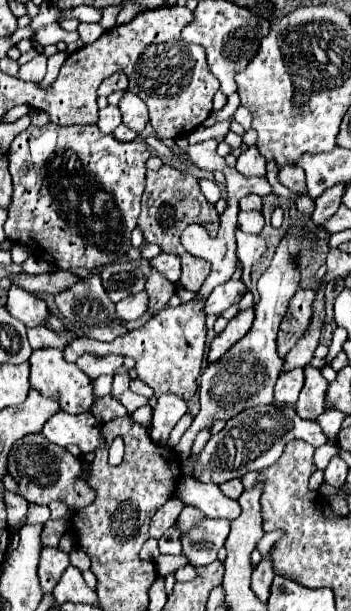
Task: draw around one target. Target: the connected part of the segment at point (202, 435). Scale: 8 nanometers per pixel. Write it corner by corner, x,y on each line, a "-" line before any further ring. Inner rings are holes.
206,428
197,434
191,449
191,455
189,457
190,459
196,459
198,457
202,449
205,447
207,441
211,437
210,431
211,428

